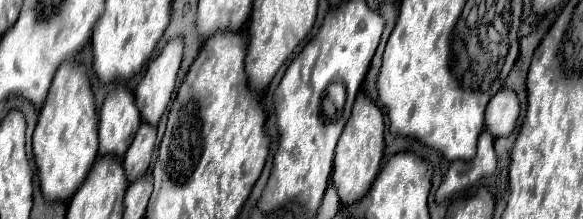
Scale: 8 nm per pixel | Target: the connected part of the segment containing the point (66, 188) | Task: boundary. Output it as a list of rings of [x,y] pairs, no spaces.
[[[67,60],[59,66],[39,122],[33,134],[33,154],[39,172],[41,192],[47,202],[67,202],[87,178],[97,158],[97,110],[85,66],[79,60]]]

